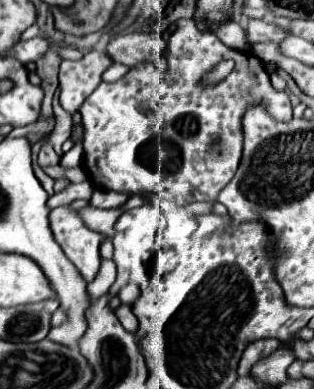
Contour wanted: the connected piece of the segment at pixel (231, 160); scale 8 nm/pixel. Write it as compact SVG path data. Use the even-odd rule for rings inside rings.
M179 19L177 21L177 29L175 33L169 37L169 45L167 45L167 51L165 51L165 59L169 63L169 69L167 73L161 73L153 63L139 63L135 65L133 69L129 69L129 73L125 77L121 77L119 81L115 83L101 83L87 99L85 103L81 105L79 113L83 115L83 149L85 149L85 161L83 161L83 167L85 171L89 173L89 179L97 185L97 187L103 187L103 189L111 189L111 191L119 191L119 193L155 193L163 199L169 199L169 201L175 201L177 205L189 205L189 203L195 203L197 201L197 189L207 189L207 179L233 179L237 167L239 167L239 161L241 161L241 155L243 155L243 115L249 107L253 105L265 105L265 111L275 117L277 121L291 121L293 119L293 109L291 109L291 101L289 101L289 95L285 91L277 91L273 89L271 81L269 81L269 73L265 69L265 63L251 55L251 53L243 53L243 51L237 51L237 49L231 49L227 45L223 45L213 33L201 33L197 27L195 27L195 21L193 19ZM221 59L235 59L235 69L229 73L227 79L223 79L221 83L217 83L215 87L207 89L207 87L201 87L199 85L199 79L205 71L209 71L215 63L219 63Z

